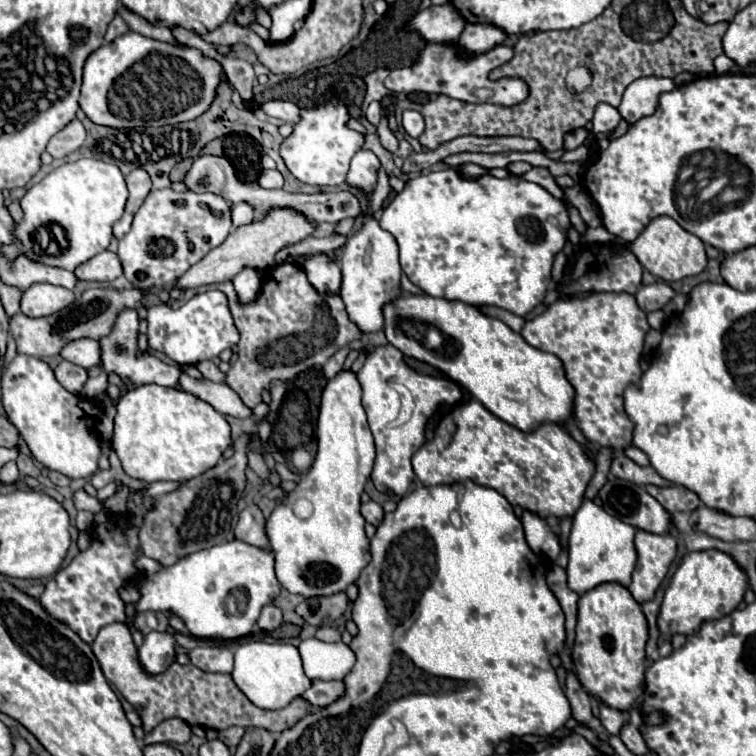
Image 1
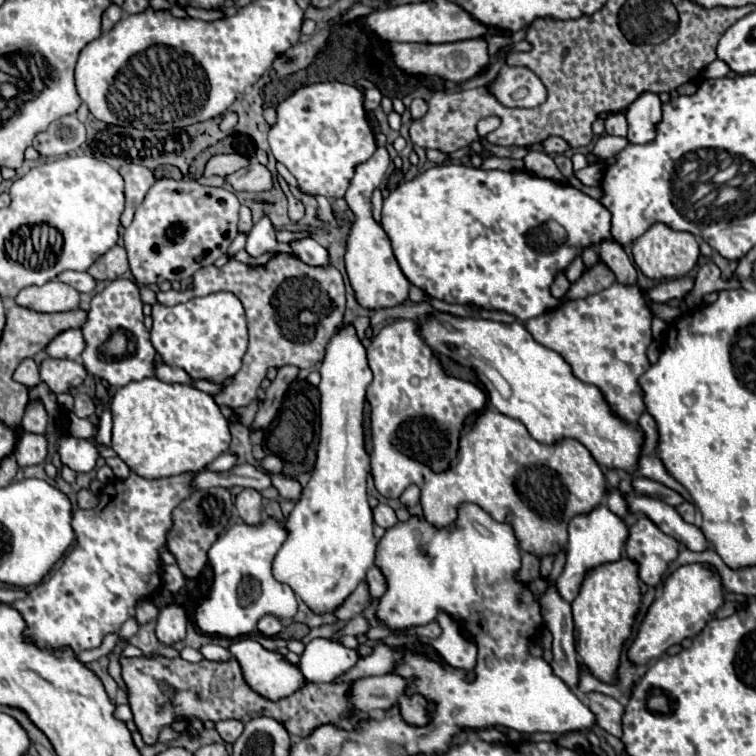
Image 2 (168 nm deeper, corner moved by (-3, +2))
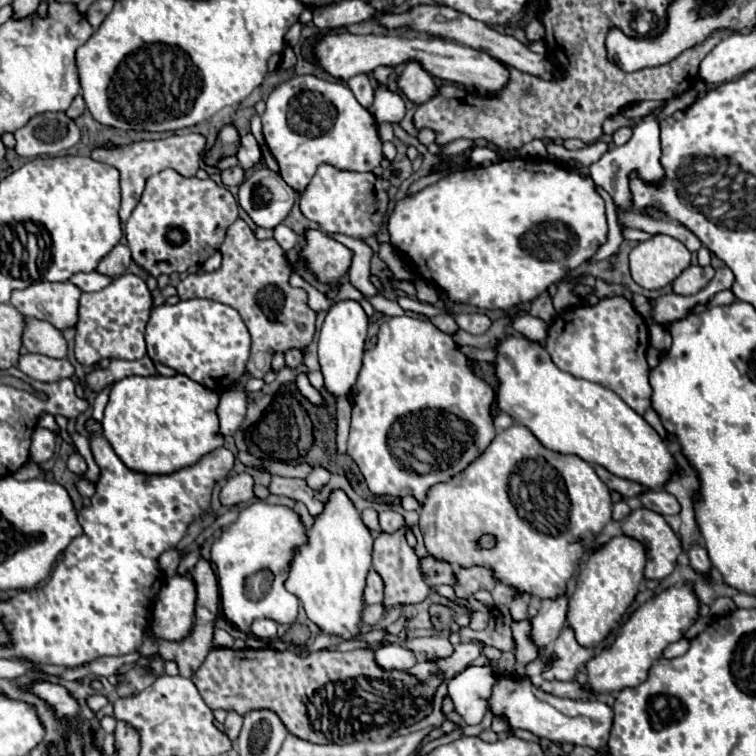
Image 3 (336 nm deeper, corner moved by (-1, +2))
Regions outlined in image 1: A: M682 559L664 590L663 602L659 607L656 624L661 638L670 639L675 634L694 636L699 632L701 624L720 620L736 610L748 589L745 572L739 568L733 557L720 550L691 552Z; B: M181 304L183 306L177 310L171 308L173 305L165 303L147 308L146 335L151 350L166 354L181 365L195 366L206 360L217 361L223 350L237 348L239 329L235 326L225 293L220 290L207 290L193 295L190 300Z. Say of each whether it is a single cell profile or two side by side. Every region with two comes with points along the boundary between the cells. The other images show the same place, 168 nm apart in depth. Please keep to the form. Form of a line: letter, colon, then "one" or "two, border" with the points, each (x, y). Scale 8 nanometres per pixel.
A: one
B: one

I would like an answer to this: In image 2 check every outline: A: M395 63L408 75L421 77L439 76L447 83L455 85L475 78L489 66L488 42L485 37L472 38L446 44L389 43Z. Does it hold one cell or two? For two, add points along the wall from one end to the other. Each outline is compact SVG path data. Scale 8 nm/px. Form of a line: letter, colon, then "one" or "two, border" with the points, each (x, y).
A: one

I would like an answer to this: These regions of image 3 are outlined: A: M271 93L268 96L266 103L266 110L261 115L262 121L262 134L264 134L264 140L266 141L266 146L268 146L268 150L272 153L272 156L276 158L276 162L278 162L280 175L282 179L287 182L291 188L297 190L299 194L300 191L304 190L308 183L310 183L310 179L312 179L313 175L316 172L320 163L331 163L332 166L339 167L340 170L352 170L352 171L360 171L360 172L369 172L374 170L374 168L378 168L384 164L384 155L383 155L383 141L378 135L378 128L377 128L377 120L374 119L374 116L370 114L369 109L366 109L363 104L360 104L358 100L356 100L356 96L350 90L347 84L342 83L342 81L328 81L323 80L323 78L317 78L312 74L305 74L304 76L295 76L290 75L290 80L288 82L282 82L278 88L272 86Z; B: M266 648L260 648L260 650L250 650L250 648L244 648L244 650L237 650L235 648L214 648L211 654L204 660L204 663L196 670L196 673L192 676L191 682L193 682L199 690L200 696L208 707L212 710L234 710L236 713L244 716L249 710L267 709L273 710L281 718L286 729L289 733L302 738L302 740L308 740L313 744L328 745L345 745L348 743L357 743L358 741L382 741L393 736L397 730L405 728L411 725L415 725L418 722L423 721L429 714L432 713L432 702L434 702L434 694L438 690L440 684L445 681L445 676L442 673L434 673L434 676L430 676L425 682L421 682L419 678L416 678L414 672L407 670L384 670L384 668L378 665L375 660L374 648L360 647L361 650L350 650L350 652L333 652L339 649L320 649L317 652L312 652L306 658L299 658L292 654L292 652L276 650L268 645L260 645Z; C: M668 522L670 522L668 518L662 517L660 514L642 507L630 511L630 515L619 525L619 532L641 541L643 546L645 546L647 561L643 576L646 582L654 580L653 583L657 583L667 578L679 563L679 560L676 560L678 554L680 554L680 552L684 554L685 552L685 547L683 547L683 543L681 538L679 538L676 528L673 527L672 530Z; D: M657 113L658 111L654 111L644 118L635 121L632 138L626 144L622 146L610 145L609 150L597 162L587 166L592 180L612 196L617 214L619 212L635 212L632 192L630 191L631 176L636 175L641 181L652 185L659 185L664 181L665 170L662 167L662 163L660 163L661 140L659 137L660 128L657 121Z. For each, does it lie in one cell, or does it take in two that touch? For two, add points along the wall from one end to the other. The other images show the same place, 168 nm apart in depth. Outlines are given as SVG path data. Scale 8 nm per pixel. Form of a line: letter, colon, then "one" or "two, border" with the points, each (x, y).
A: one
B: one
C: one
D: one

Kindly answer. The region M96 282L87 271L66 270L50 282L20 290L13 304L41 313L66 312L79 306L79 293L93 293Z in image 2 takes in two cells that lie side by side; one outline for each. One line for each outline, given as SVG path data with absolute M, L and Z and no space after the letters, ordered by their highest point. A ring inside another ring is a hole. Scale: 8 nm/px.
M66 270L55 278L58 282L72 286L77 292L94 292L97 280L94 280L87 271Z
M56 279L20 290L13 304L41 313L59 313L79 306L79 292Z

